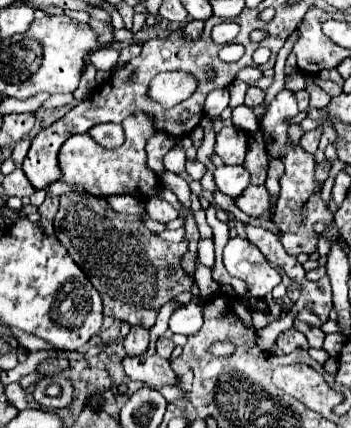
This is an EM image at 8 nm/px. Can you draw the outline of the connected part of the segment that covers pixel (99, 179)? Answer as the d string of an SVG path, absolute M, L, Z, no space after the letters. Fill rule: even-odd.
M133 114L123 120L125 144L115 150L105 150L95 144L87 134L75 134L67 138L67 142L59 150L59 168L63 172L63 180L71 184L81 184L97 198L109 198L115 194L129 194L137 200L145 202L159 192L159 180L153 170L147 166L145 142L155 134L155 126L147 114Z

